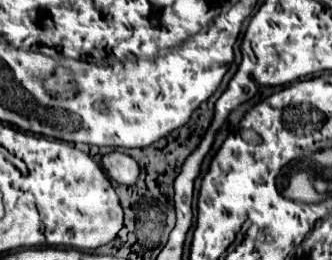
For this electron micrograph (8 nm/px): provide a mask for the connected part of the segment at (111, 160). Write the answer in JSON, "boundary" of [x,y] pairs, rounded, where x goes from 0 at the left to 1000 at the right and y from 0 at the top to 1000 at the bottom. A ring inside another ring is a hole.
{"boundary":[[[355,577],[307,600],[307,646],[319,654],[331,692],[355,708],[380,708],[380,715],[398,715],[398,700],[410,700],[422,669],[416,623],[398,600],[355,585]]]}

